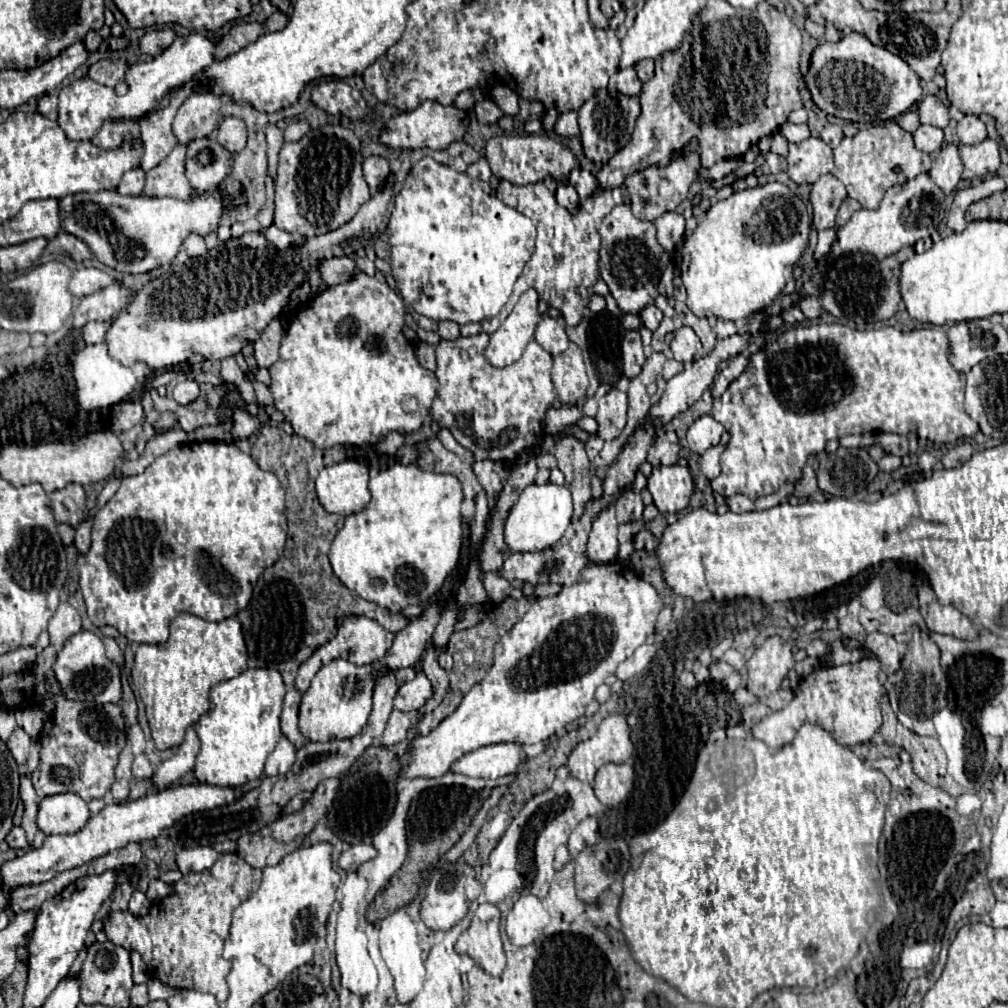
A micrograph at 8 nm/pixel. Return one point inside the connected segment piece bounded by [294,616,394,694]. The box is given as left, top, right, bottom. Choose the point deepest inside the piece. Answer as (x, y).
(361, 640)

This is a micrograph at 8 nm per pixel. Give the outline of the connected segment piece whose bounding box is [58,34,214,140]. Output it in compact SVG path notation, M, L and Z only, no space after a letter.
M190 34L190 36L178 36L172 46L168 46L162 54L158 54L150 62L138 62L132 64L126 72L126 82L128 82L128 92L124 96L116 96L112 88L96 84L90 78L80 78L74 84L62 88L62 94L58 94L58 106L60 106L60 116L58 124L66 132L70 140L90 140L102 122L106 118L112 120L126 120L126 118L142 118L148 114L170 90L176 86L182 86L188 82L196 72L202 72L206 66L210 66L212 60L212 48L214 44L202 36L202 34Z

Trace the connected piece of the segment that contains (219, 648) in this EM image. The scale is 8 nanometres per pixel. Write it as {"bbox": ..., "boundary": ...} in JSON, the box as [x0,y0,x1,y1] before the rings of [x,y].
{"bbox":[132,612,248,750],"boundary":[[[182,612],[170,622],[170,638],[166,644],[140,644],[132,668],[132,682],[138,682],[138,694],[146,706],[156,748],[168,750],[180,746],[186,728],[210,710],[212,686],[244,672],[246,662],[248,652],[236,616],[222,622],[208,622]]]}

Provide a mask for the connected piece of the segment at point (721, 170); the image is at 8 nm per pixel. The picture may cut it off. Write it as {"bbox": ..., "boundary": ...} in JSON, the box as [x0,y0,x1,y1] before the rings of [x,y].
{"bbox":[698,158,742,182],"boundary":[[[734,158],[734,160],[720,160],[720,162],[716,162],[712,168],[708,168],[708,170],[706,170],[706,168],[700,168],[698,174],[700,174],[700,178],[706,180],[706,182],[722,180],[724,176],[736,172],[736,170],[740,168],[740,164],[742,164],[740,158]]]}

